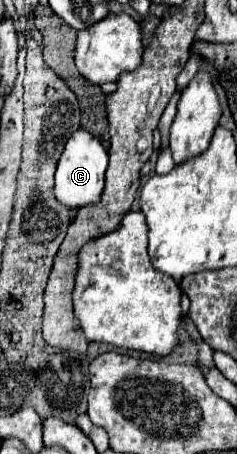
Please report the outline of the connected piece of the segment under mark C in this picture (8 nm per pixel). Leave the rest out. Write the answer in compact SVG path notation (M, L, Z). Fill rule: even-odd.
M87 130L73 132L57 164L55 198L69 208L81 208L85 204L97 202L103 192L105 170L107 170L107 150L101 146L101 142L95 136L91 136Z

